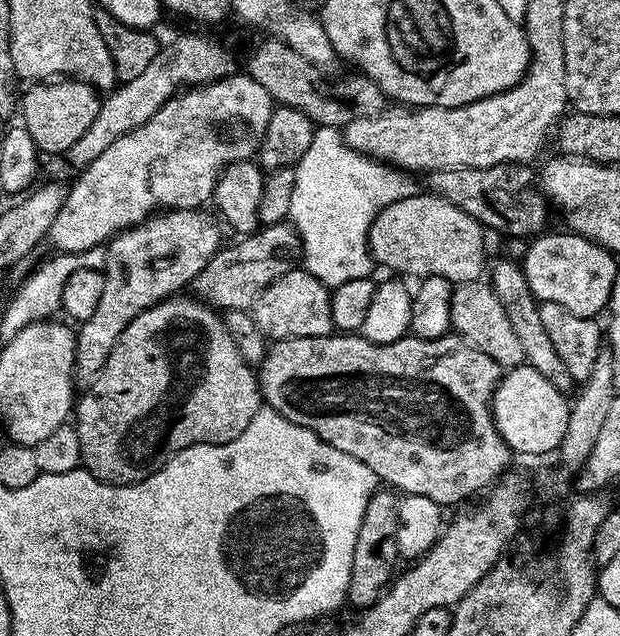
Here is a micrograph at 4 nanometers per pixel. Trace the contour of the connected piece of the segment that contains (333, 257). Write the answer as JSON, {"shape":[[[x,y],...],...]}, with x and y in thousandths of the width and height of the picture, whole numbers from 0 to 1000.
{"shape":[[[511,198],[506,203],[495,239],[479,255],[474,267],[476,294],[469,305],[465,344],[485,374],[489,421],[534,456],[565,440],[597,436],[600,421],[605,421],[594,387],[597,355],[611,333],[629,324],[627,311],[640,319],[674,303],[676,296],[663,283],[665,275],[573,239],[558,228],[555,212],[544,198]]]}

